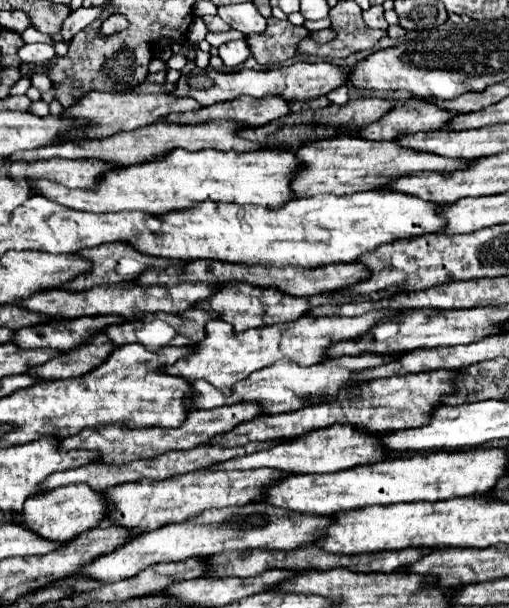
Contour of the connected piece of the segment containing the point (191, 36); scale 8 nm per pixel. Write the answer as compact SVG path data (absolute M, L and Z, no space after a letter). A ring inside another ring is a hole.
M195 16L188 28L187 39L192 43L198 44L205 39L207 33L208 29L206 29L206 25L202 18Z

